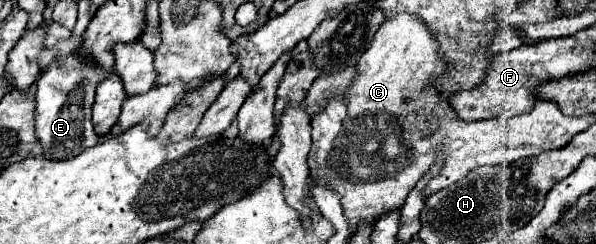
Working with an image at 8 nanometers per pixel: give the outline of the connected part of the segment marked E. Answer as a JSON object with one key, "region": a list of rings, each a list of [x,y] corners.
{"region":[[[72,35],[60,39],[52,47],[54,61],[44,69],[36,83],[36,137],[44,147],[44,157],[54,161],[74,157],[100,141],[90,117],[96,87],[108,77],[108,69],[98,65],[90,55],[78,55],[82,47],[82,37]]]}

